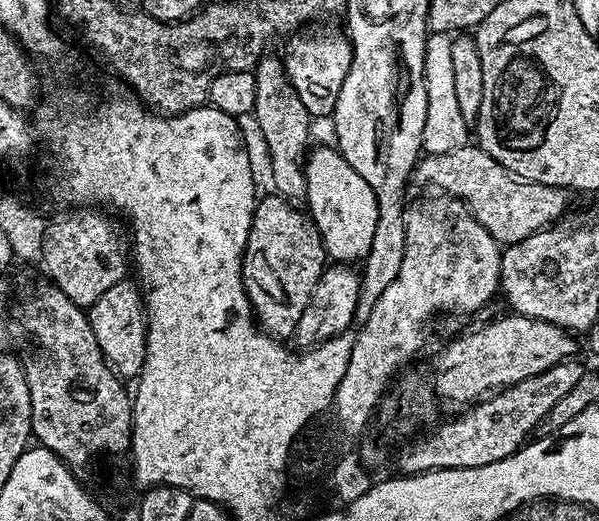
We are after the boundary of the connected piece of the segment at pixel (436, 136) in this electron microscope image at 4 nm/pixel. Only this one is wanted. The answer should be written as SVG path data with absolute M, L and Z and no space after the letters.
M430 33L427 36L426 50L424 51L424 87L428 91L428 115L424 115L422 153L448 155L448 151L460 151L460 147L471 144L471 128L464 117L460 115L460 107L457 106L452 68L451 34Z

